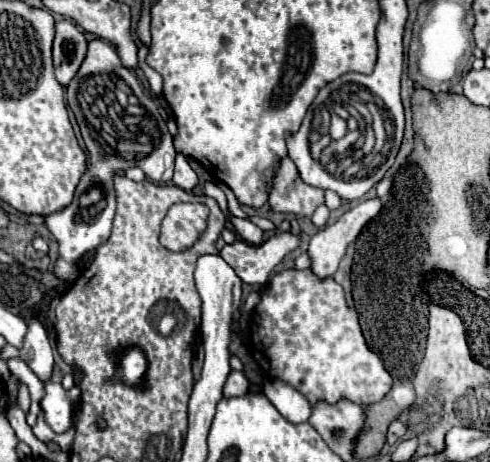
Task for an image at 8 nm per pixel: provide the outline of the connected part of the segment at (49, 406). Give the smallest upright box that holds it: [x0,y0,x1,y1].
[41,383,81,433]

